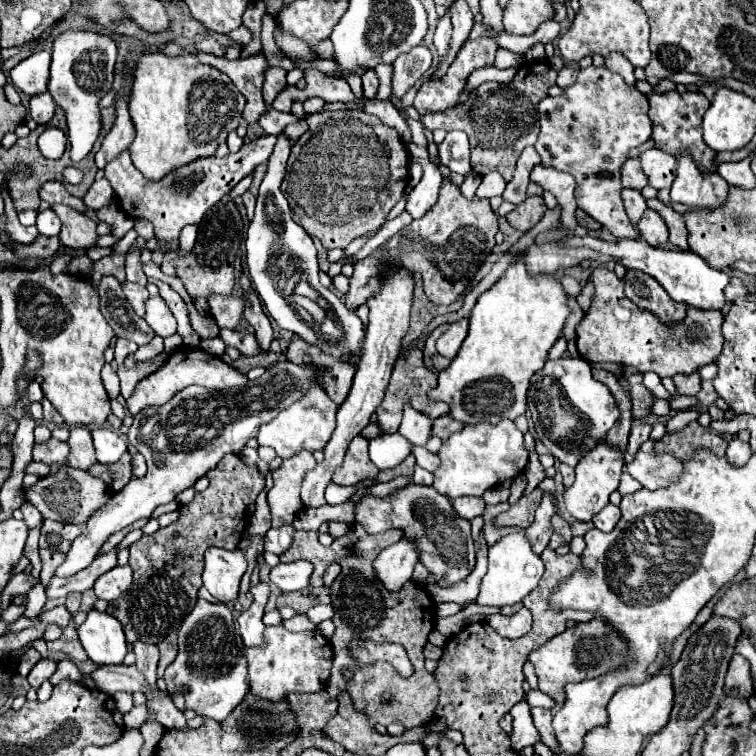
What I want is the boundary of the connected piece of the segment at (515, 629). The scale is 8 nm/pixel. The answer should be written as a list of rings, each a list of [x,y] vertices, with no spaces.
[[[521,608],[513,616],[503,616],[501,612],[489,614],[487,624],[503,638],[521,638],[531,630],[531,612],[527,608]]]

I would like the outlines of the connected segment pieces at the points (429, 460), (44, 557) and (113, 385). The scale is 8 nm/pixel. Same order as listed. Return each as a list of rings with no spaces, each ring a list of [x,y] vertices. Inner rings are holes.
[[[413,446],[411,454],[415,456],[417,464],[429,472],[435,472],[435,468],[439,466],[439,456],[437,454],[431,454],[425,446]]]
[[[39,550],[39,556],[41,556],[41,562],[43,562],[43,570],[41,570],[41,582],[43,586],[47,586],[53,578],[53,572],[55,568],[65,560],[65,554],[59,554],[59,552],[51,552],[51,550]]]
[[[109,364],[103,366],[103,370],[101,370],[101,380],[103,380],[103,384],[105,384],[105,390],[107,390],[109,398],[117,398],[117,396],[119,396],[119,378],[117,378],[115,370],[113,370]]]

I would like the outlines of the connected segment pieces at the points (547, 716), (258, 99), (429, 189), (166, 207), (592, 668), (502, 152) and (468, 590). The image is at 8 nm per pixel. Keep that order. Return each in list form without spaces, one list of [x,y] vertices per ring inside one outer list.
[[[533,706],[533,708],[531,708],[531,716],[533,716],[535,728],[537,728],[539,736],[541,736],[541,742],[547,744],[553,752],[561,754],[561,750],[559,750],[559,746],[557,746],[557,740],[555,740],[555,734],[553,734],[553,728],[551,728],[551,718],[553,718],[553,716],[551,716],[551,710]]]
[[[199,52],[197,54],[203,64],[211,64],[217,70],[225,72],[239,88],[239,92],[247,98],[247,106],[243,112],[245,122],[257,122],[257,118],[265,112],[265,102],[261,96],[261,86],[265,80],[265,70],[269,68],[269,62],[263,52],[251,56],[251,58],[237,58],[237,60],[221,60],[213,54]]]
[[[407,142],[407,146],[409,146],[409,152],[411,152],[411,158],[417,160],[423,166],[425,174],[423,174],[421,182],[411,190],[411,194],[407,198],[407,208],[405,210],[413,218],[421,218],[431,208],[431,204],[435,204],[435,200],[439,198],[439,188],[441,188],[443,176],[441,176],[439,168],[429,162],[425,148],[419,148],[413,142]]]
[[[261,136],[249,144],[243,144],[237,154],[227,154],[223,158],[207,156],[185,164],[183,168],[171,170],[163,180],[147,180],[131,162],[127,150],[123,150],[115,160],[107,162],[105,178],[111,182],[111,188],[117,194],[119,206],[131,218],[147,218],[155,226],[155,238],[163,244],[177,242],[181,230],[187,224],[199,224],[203,214],[217,204],[225,194],[233,190],[233,186],[251,174],[261,162],[267,162],[277,138],[275,136]]]
[[[593,618],[591,622],[575,624],[567,628],[563,634],[545,642],[539,650],[529,654],[529,660],[535,666],[539,676],[539,690],[551,696],[559,706],[565,702],[565,684],[567,682],[583,682],[587,678],[601,676],[609,670],[615,670],[625,656],[623,640],[605,624],[601,618]]]
[[[547,62],[523,64],[509,84],[485,82],[475,92],[469,94],[469,100],[465,104],[453,106],[445,112],[425,114],[421,116],[421,122],[429,130],[435,128],[463,130],[471,142],[473,172],[483,176],[495,170],[509,182],[521,150],[537,142],[537,134],[539,134],[537,104],[541,98],[547,96],[547,90],[555,84],[555,78],[557,72]]]
[[[481,536],[481,552],[477,552],[477,564],[473,568],[473,572],[459,584],[451,586],[451,588],[439,588],[439,586],[427,586],[427,592],[433,594],[435,602],[457,602],[459,606],[475,602],[477,594],[479,594],[479,584],[481,578],[487,572],[487,544]]]

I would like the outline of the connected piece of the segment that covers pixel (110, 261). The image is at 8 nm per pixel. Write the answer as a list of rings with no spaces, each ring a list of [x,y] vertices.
[[[105,256],[95,262],[93,274],[101,276],[115,276],[119,282],[125,282],[125,256]]]

